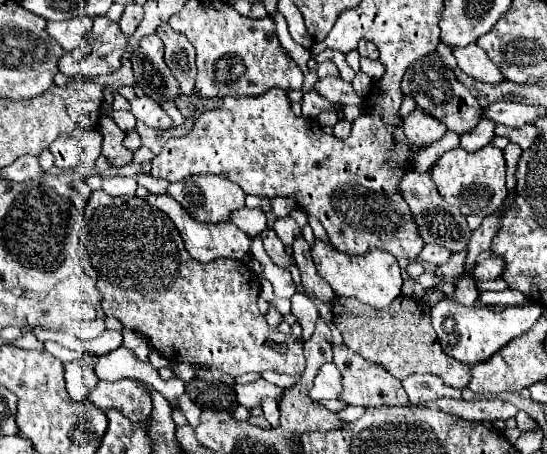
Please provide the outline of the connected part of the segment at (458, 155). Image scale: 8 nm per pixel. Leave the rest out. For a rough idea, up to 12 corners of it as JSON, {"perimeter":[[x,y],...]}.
{"perimeter":[[493,143],[447,151],[431,179],[463,215],[487,217],[507,197]]}

